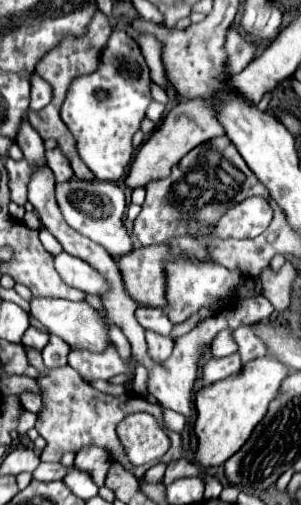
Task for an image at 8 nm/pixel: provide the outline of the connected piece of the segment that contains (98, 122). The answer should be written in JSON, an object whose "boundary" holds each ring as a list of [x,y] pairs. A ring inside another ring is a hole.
{"boundary":[[[114,29],[110,35],[110,41],[108,41],[108,47],[100,57],[100,69],[92,75],[76,77],[72,81],[68,95],[66,95],[66,101],[62,105],[62,111],[60,111],[62,121],[68,125],[68,129],[72,131],[72,135],[78,143],[78,153],[80,153],[82,161],[92,169],[96,179],[118,181],[126,173],[126,167],[128,167],[132,153],[134,153],[132,135],[140,129],[140,121],[146,117],[146,107],[150,101],[152,101],[152,97],[150,97],[150,71],[148,71],[148,65],[142,57],[142,51],[136,45],[136,41],[130,39],[124,31]],[[106,89],[108,89],[108,97],[96,99],[96,91],[106,91]]]}

